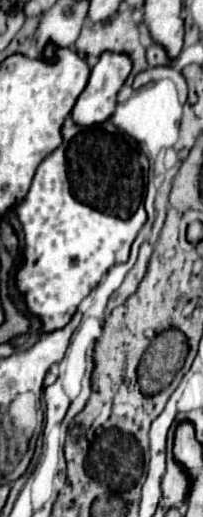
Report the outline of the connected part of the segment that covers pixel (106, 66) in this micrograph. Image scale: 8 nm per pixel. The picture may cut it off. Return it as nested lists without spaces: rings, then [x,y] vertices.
[[[102,53],[72,109],[72,119],[84,127],[108,121],[116,107],[116,95],[130,71],[132,63],[124,53]]]

